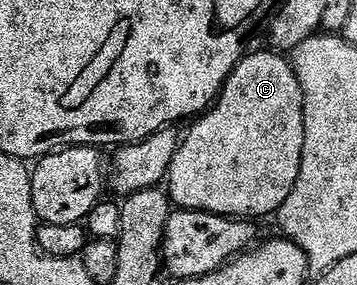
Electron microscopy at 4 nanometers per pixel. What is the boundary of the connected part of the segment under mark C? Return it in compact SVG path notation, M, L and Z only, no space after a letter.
M268 50L246 54L213 106L180 140L167 176L167 194L178 208L234 217L273 217L295 189L305 140L303 93L292 62Z

